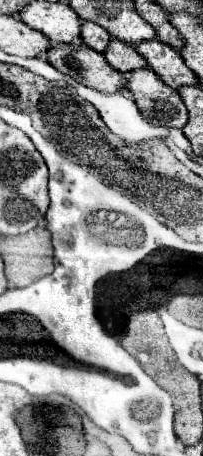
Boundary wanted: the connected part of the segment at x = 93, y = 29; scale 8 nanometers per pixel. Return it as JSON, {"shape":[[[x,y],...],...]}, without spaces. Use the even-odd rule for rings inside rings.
{"shape":[[[83,22],[81,40],[83,40],[87,46],[91,46],[93,50],[105,52],[111,36],[109,36],[109,32],[107,32],[105,28],[101,28],[99,24],[95,24],[95,22]]]}

